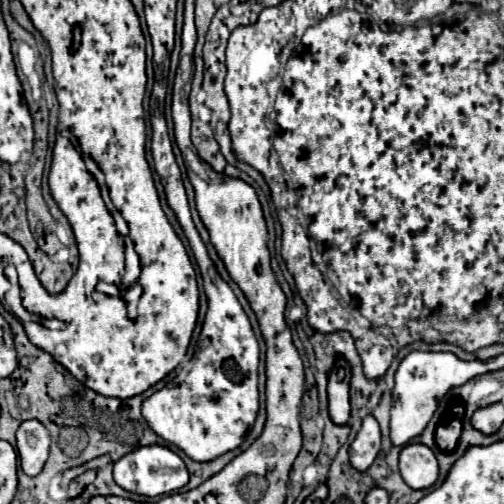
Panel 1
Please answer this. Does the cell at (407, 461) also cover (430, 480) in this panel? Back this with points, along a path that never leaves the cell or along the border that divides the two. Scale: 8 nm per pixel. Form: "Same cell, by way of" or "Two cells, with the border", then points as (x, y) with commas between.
Same cell, by way of (418, 468)

